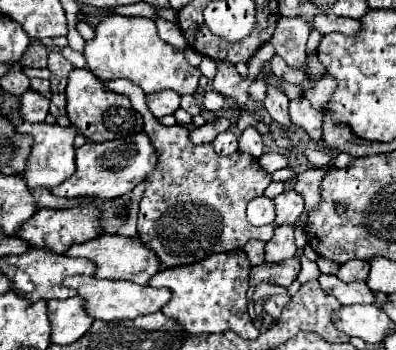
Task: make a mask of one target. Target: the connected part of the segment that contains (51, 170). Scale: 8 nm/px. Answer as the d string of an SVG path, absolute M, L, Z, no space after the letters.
M24 121L22 125L16 127L20 133L30 133L34 137L34 147L30 153L30 161L24 173L24 179L28 183L30 189L34 187L58 187L62 185L66 179L70 179L76 171L76 147L74 147L74 139L78 135L78 129L74 125L68 127L60 127L58 123L30 123Z

